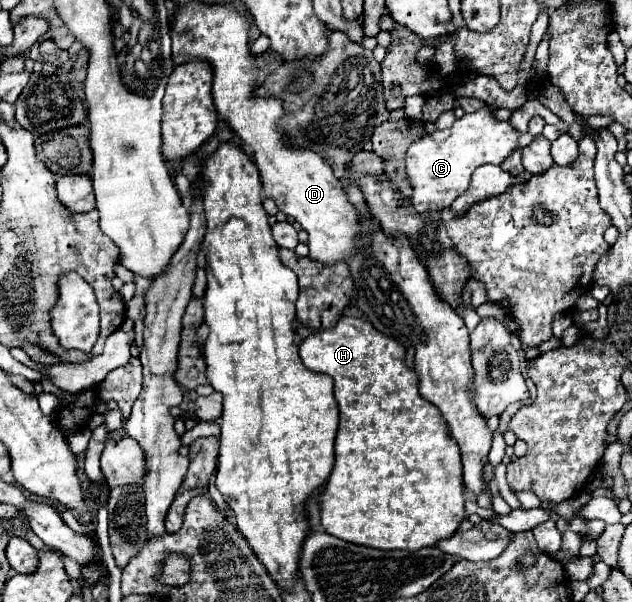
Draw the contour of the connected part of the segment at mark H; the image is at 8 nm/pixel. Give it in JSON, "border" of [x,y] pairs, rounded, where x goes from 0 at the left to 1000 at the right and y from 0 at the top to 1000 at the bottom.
{"border":[[[540,523],[536,533],[521,543],[521,547],[508,547],[502,553],[492,553],[486,563],[476,566],[473,573],[473,593],[479,600],[479,606],[489,616],[498,620],[514,620],[527,630],[530,640],[530,663],[536,673],[536,716],[533,716],[533,729],[530,729],[530,776],[524,782],[524,792],[517,796],[517,806],[511,812],[511,819],[505,822],[505,842],[508,842],[508,872],[511,879],[527,889],[536,892],[549,902],[562,902],[562,905],[578,905],[578,909],[593,909],[593,912],[644,912],[644,915],[660,915],[666,909],[682,909],[688,905],[695,895],[707,895],[720,885],[723,872],[736,862],[736,846],[733,846],[733,786],[729,786],[729,759],[726,759],[726,746],[723,739],[717,739],[717,726],[710,726],[710,706],[704,706],[695,679],[672,666],[663,656],[663,640],[660,640],[660,620],[653,613],[647,613],[638,596],[641,596],[641,580],[622,563],[612,560],[606,553],[600,553],[584,533],[565,530],[565,527],[549,527]]]}

